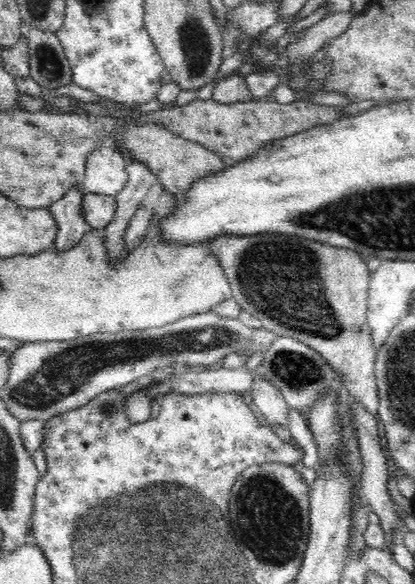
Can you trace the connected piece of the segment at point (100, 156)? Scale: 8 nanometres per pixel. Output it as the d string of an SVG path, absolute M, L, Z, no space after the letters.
M112 145L93 150L85 162L83 191L117 196L127 184L126 168L123 156Z

